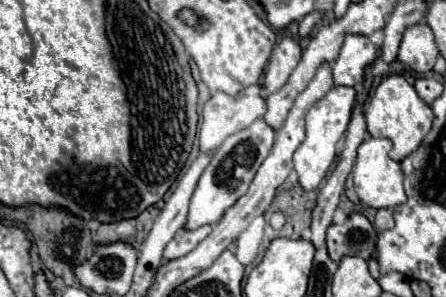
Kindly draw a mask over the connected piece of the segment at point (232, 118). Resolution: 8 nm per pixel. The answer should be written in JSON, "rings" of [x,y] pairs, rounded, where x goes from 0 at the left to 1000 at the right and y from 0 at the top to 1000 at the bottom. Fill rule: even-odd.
{"rings":[[[583,286],[552,293],[534,320],[480,313],[471,327],[471,340],[457,354],[457,374],[453,374],[453,428],[448,428],[448,448],[444,448],[444,461],[448,461],[448,508],[475,508],[475,502],[493,495],[493,481],[511,455],[520,455],[529,441],[543,441],[565,407],[592,394],[592,380],[596,380],[596,333],[583,320]]]}

